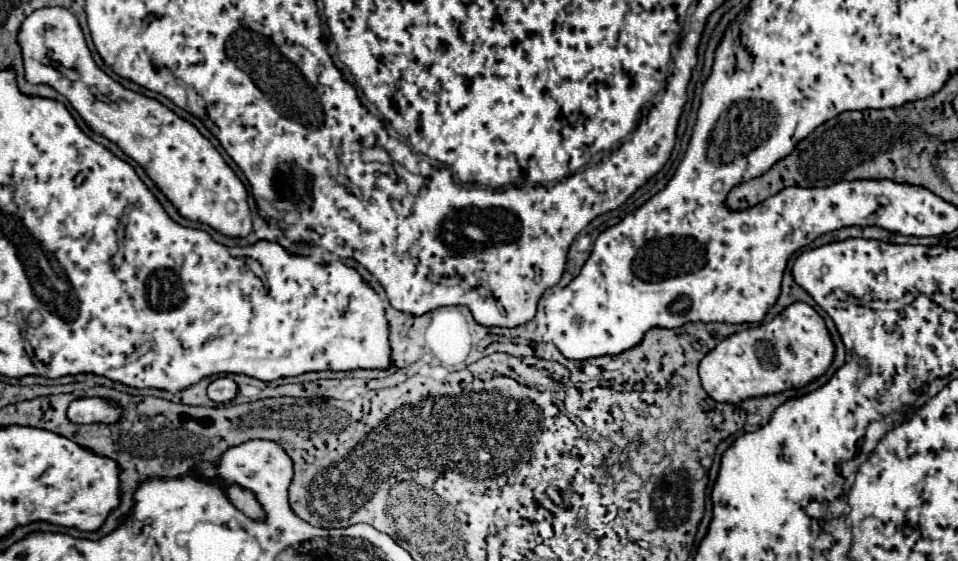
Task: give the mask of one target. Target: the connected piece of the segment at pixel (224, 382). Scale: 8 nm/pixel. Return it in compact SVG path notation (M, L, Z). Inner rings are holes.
M227 376L215 378L215 380L209 384L207 394L209 394L209 398L211 398L213 402L217 402L217 404L227 404L227 402L231 402L231 400L235 398L235 394L237 394L237 384L235 384L231 378L227 378Z

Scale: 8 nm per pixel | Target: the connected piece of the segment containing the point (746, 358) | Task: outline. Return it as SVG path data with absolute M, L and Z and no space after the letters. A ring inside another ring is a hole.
M803 302L787 306L771 322L737 332L711 350L699 366L699 376L705 392L723 404L739 404L749 398L779 394L785 390L803 388L821 378L831 366L835 344L825 326L825 320Z

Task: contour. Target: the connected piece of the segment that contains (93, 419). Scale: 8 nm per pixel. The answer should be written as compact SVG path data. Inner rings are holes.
M77 398L67 410L69 420L75 424L107 424L107 420L119 420L119 414L119 406L105 398Z

